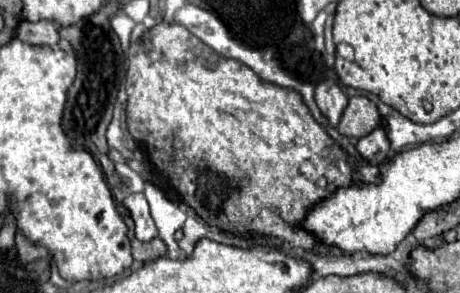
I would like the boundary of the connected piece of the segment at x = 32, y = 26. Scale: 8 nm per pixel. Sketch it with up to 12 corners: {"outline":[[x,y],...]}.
{"outline":[[22,20],[16,38],[54,46],[58,30],[48,20]]}

